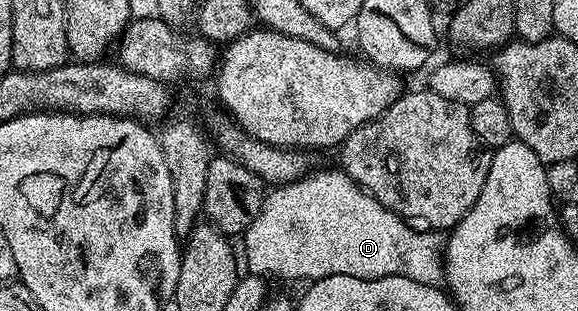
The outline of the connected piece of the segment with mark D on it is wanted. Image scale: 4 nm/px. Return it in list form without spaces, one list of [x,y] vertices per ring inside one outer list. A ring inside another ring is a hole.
[[[335,169],[336,171],[316,171],[313,173],[305,173],[305,175],[294,180],[292,183],[281,183],[273,186],[271,190],[265,194],[262,209],[254,217],[254,221],[250,221],[250,225],[245,229],[242,236],[244,242],[244,255],[242,251],[242,259],[248,262],[248,271],[253,275],[261,277],[269,277],[268,275],[281,275],[284,279],[304,279],[303,281],[315,281],[325,279],[326,277],[334,277],[335,275],[345,275],[346,277],[362,277],[363,279],[377,279],[378,277],[410,277],[414,281],[418,281],[422,285],[430,285],[431,287],[440,287],[444,283],[444,245],[446,242],[443,234],[434,231],[416,231],[413,227],[408,226],[403,219],[399,219],[394,212],[386,209],[380,202],[372,196],[369,191],[359,187],[354,180],[349,177],[344,170]]]

